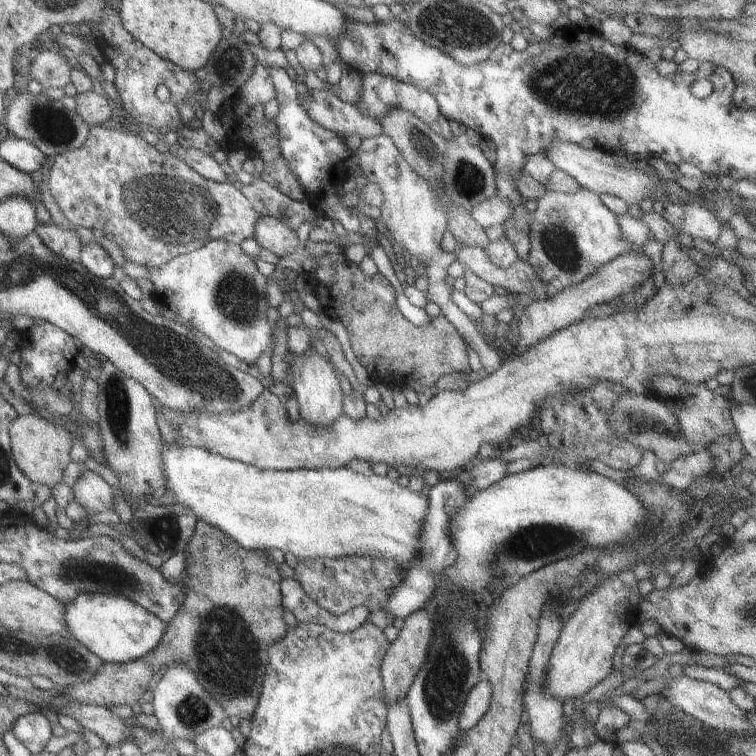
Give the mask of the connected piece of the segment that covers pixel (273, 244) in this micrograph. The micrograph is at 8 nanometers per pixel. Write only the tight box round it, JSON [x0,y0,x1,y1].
[253,216,302,257]

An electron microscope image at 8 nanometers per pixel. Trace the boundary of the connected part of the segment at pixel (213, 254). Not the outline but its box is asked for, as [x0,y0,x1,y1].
[147,238,273,370]

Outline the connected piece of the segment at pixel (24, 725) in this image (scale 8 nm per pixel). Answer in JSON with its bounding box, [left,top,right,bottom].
[12,712,53,755]

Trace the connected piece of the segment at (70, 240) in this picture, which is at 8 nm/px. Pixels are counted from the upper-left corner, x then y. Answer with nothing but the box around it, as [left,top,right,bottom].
[35,221,82,262]

